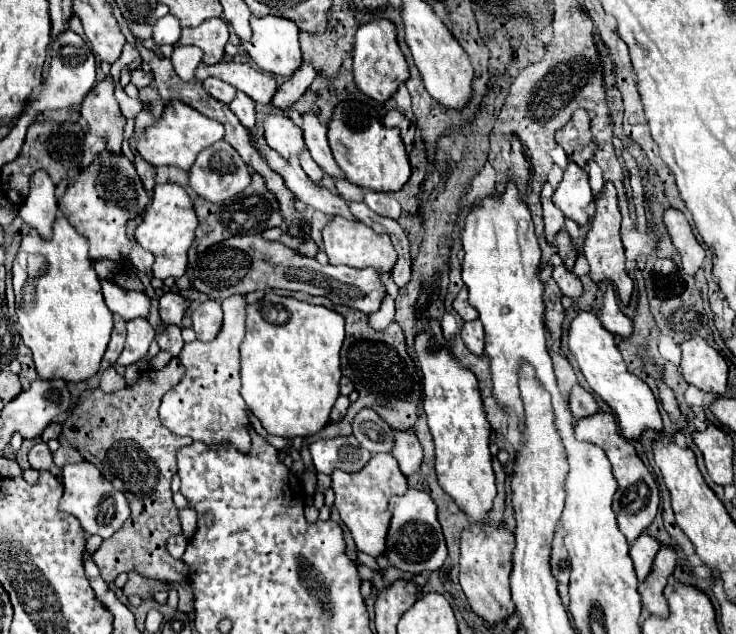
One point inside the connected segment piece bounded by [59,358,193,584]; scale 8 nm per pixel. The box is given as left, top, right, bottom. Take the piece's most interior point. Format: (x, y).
(121, 433)

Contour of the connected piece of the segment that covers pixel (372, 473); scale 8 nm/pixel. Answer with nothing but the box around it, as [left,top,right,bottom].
[331,454,407,556]

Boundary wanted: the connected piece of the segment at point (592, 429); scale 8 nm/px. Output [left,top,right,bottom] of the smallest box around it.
[575,412,659,542]

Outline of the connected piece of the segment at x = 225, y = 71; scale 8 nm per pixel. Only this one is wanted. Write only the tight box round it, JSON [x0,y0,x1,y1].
[195,62,277,104]

